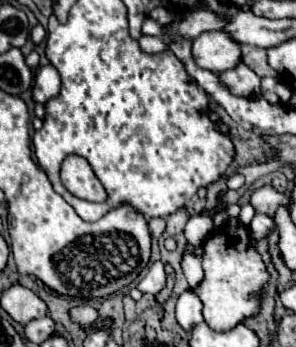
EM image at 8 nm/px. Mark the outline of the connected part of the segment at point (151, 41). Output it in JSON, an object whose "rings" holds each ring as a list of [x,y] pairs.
{"rings":[[[141,36],[139,46],[143,52],[149,52],[149,54],[159,54],[167,50],[167,42],[163,36]]]}

